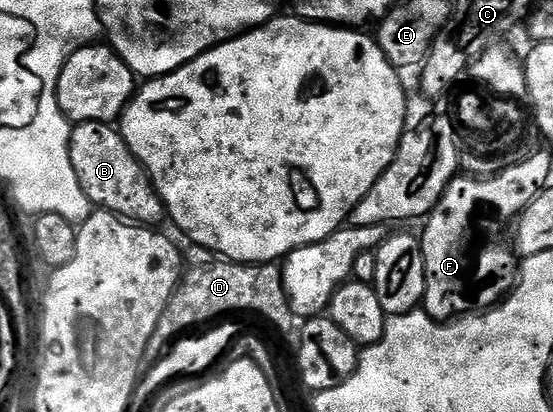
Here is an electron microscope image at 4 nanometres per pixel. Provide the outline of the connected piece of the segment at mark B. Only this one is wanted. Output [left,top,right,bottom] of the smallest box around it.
[71,121,165,227]

